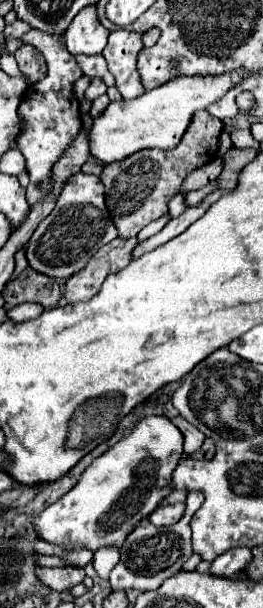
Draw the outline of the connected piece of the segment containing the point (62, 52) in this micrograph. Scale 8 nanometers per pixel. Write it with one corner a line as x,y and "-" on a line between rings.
30,30
22,36
22,42
36,46
48,62
48,76
26,90
24,100
18,108
20,118
26,120
26,130
18,136
18,148
26,158
26,168
30,176
26,198
30,204
36,204
40,202
40,198
44,198
44,194
48,194
48,186
52,186
52,166
56,164
56,158
60,158
60,154
68,150
72,138
76,138
78,130
82,128
80,102
72,94
72,82
82,76
82,70
76,64
74,56
60,44
56,36
44,34
40,30

